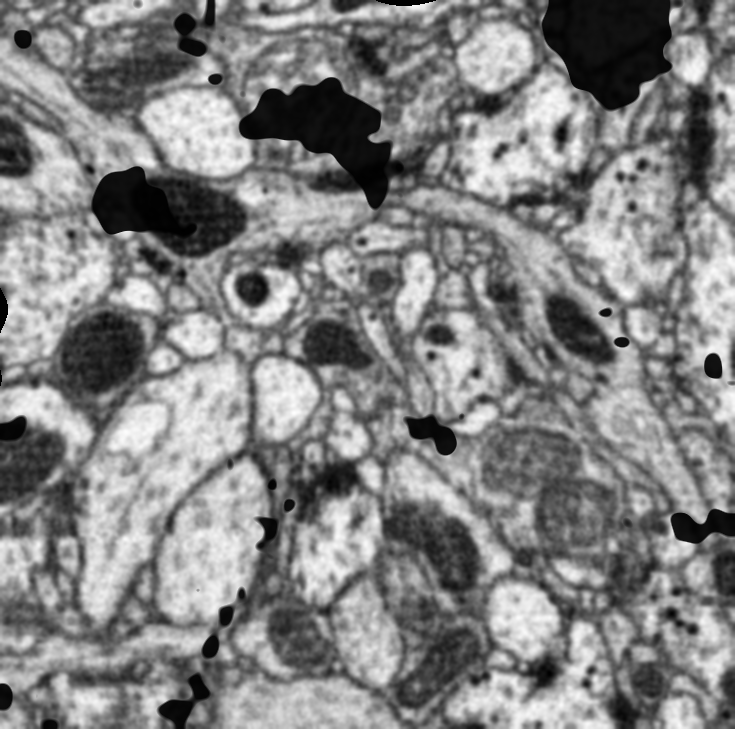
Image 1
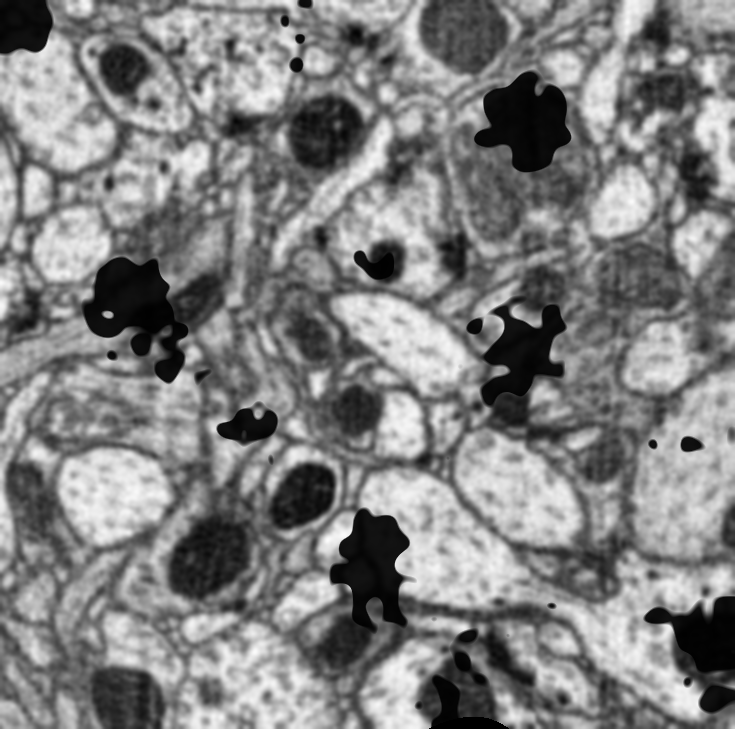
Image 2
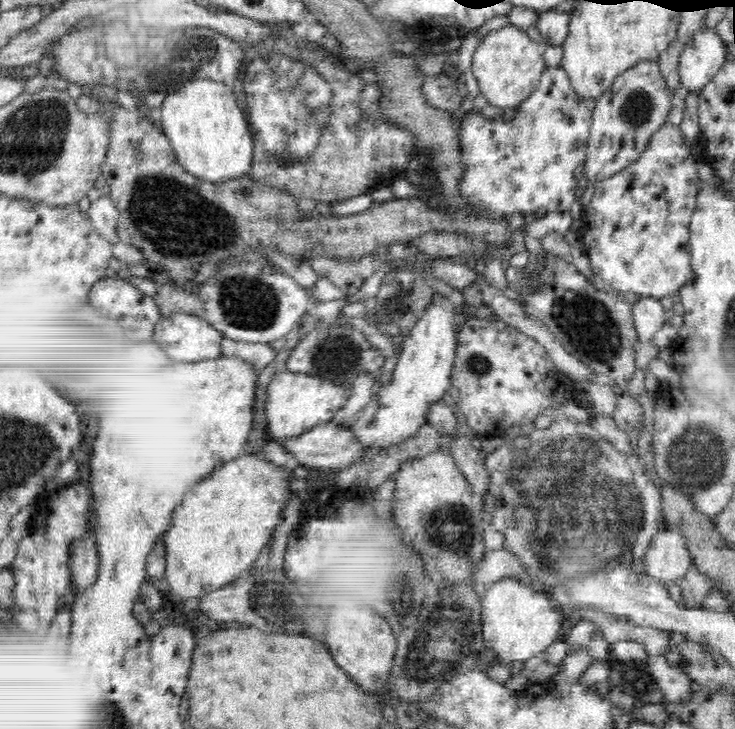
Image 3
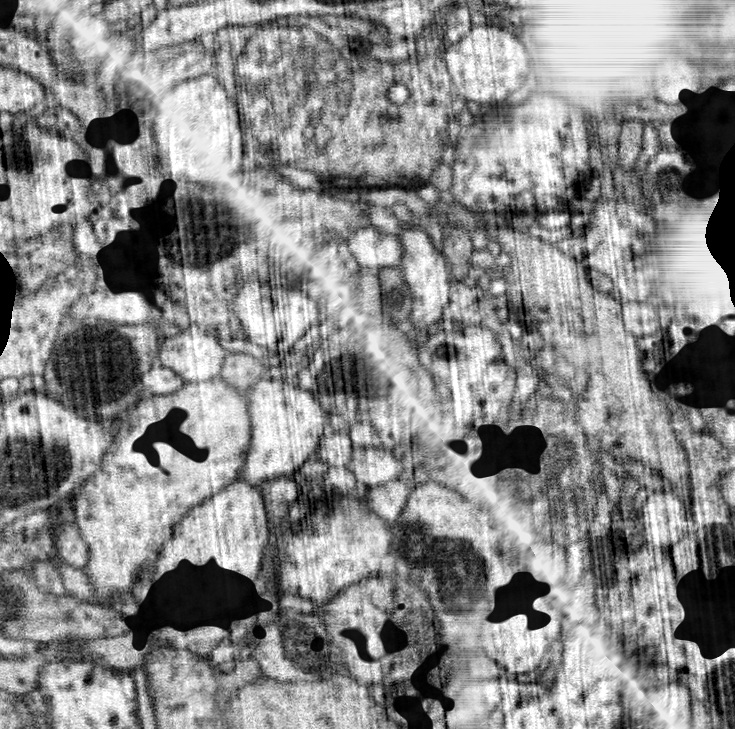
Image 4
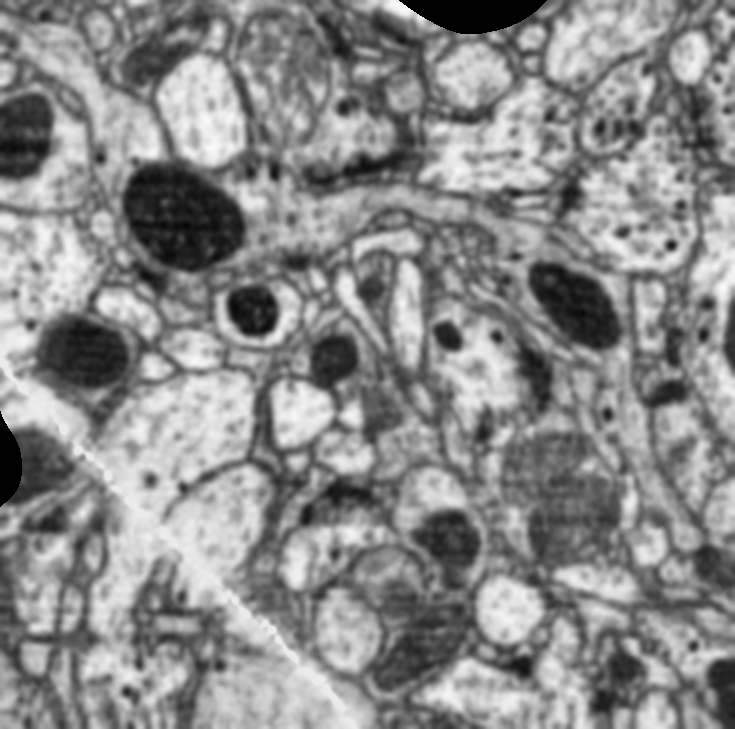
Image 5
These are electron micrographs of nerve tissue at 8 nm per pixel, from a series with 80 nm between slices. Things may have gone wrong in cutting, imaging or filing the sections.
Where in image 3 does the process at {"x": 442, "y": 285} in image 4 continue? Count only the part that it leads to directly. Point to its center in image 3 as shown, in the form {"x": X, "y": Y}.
{"x": 422, "y": 379}

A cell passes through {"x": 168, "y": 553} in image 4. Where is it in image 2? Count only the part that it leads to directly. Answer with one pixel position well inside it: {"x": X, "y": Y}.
{"x": 512, "y": 489}

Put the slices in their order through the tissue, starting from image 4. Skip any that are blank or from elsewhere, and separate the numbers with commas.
4, 1, 5, 3, 2

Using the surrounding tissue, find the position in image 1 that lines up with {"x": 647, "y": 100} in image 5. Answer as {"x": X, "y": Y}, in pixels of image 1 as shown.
{"x": 650, "y": 97}

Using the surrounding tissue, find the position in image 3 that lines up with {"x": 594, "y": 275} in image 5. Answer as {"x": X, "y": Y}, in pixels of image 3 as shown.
{"x": 600, "y": 304}

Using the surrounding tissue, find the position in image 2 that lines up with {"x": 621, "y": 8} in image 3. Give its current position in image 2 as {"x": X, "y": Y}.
{"x": 24, "y": 82}

